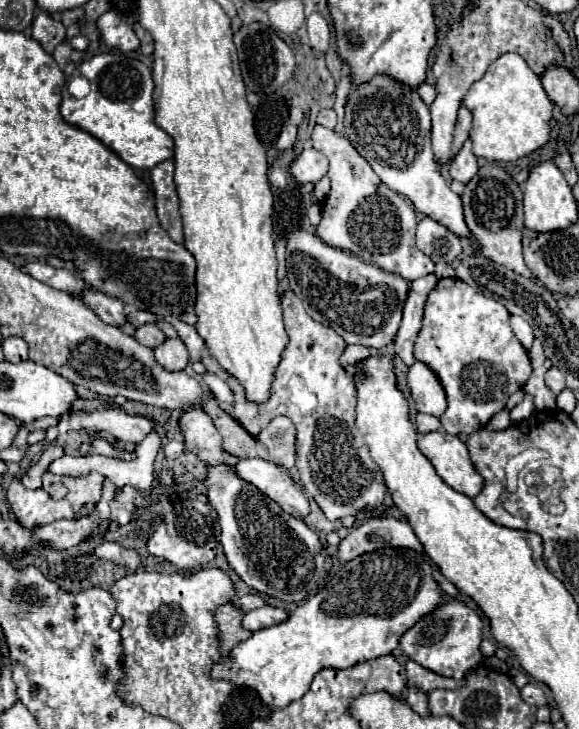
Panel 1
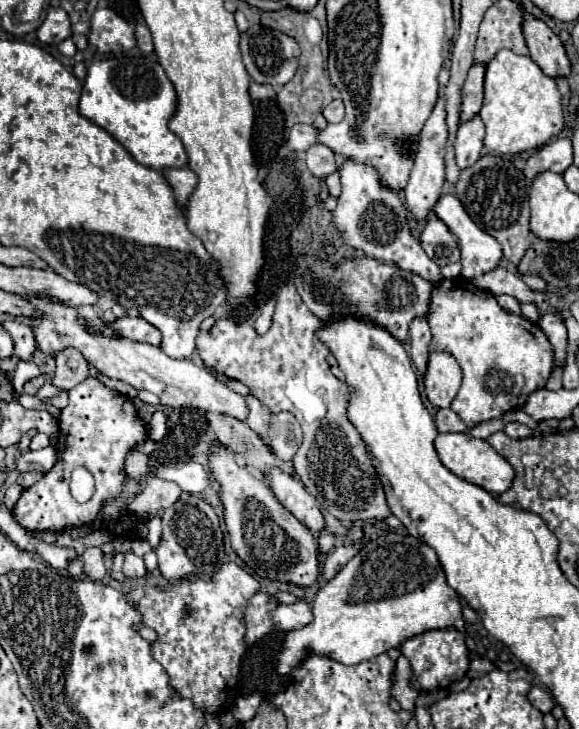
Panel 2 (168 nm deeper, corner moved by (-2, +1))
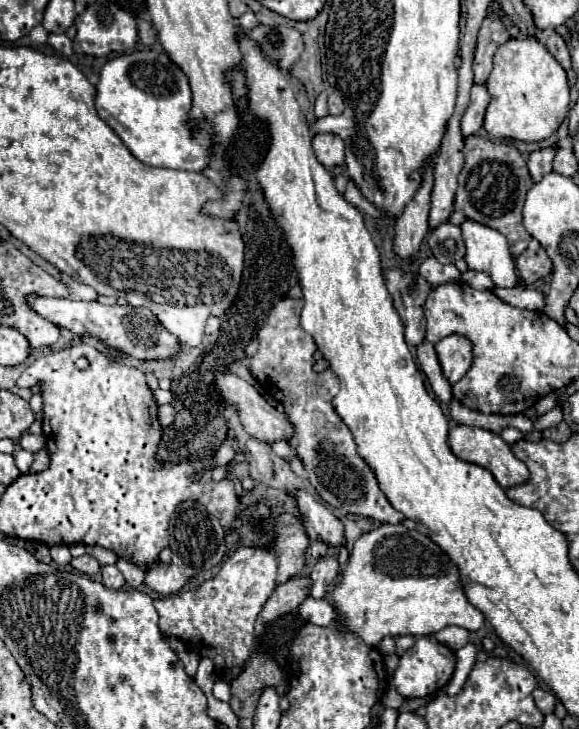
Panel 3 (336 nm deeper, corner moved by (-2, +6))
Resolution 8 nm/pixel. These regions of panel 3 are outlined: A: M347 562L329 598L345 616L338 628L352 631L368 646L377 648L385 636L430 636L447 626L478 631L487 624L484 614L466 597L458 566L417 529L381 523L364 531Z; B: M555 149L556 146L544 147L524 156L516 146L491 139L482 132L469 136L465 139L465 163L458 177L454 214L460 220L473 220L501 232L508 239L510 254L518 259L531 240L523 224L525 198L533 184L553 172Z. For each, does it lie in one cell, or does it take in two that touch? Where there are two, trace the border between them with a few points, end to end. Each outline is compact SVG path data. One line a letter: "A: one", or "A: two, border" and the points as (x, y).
A: one
B: two, border (526, 156), (527, 170), (534, 183)

